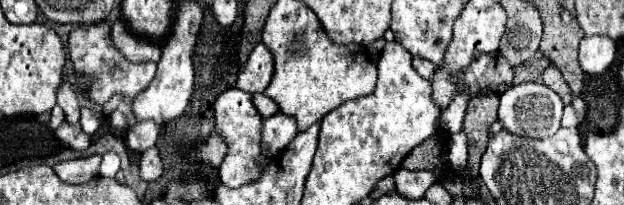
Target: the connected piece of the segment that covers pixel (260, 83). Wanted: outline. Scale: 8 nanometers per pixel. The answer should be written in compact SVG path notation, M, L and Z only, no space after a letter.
M260 42L248 56L246 68L240 72L236 86L244 92L264 92L274 76L274 56L272 52Z

